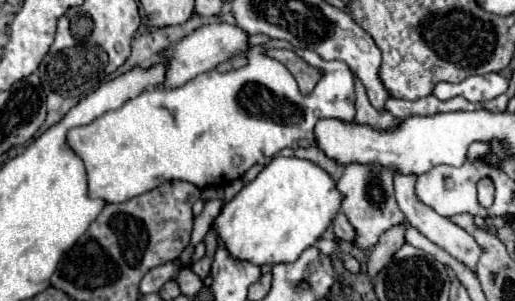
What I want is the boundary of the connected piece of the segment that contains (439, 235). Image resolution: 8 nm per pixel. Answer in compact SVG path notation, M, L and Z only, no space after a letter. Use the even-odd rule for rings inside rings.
M395 176L395 198L397 198L397 204L401 208L401 212L407 216L407 222L411 226L415 226L421 234L425 234L431 242L435 242L437 246L441 246L447 254L451 254L455 260L459 260L461 264L465 264L469 270L475 272L477 268L477 262L479 262L479 256L481 256L481 248L479 244L475 242L475 238L465 232L461 226L453 224L449 218L445 216L439 216L433 208L429 208L427 204L423 204L417 196L415 196L415 176Z

